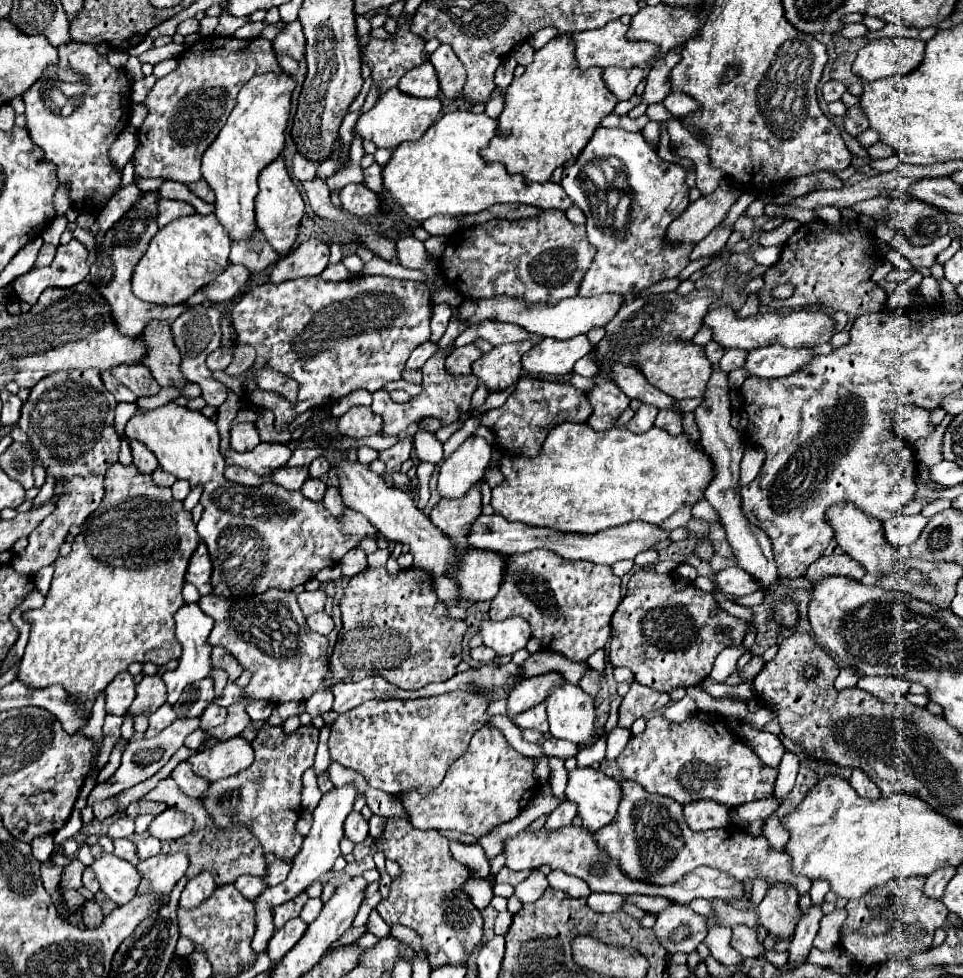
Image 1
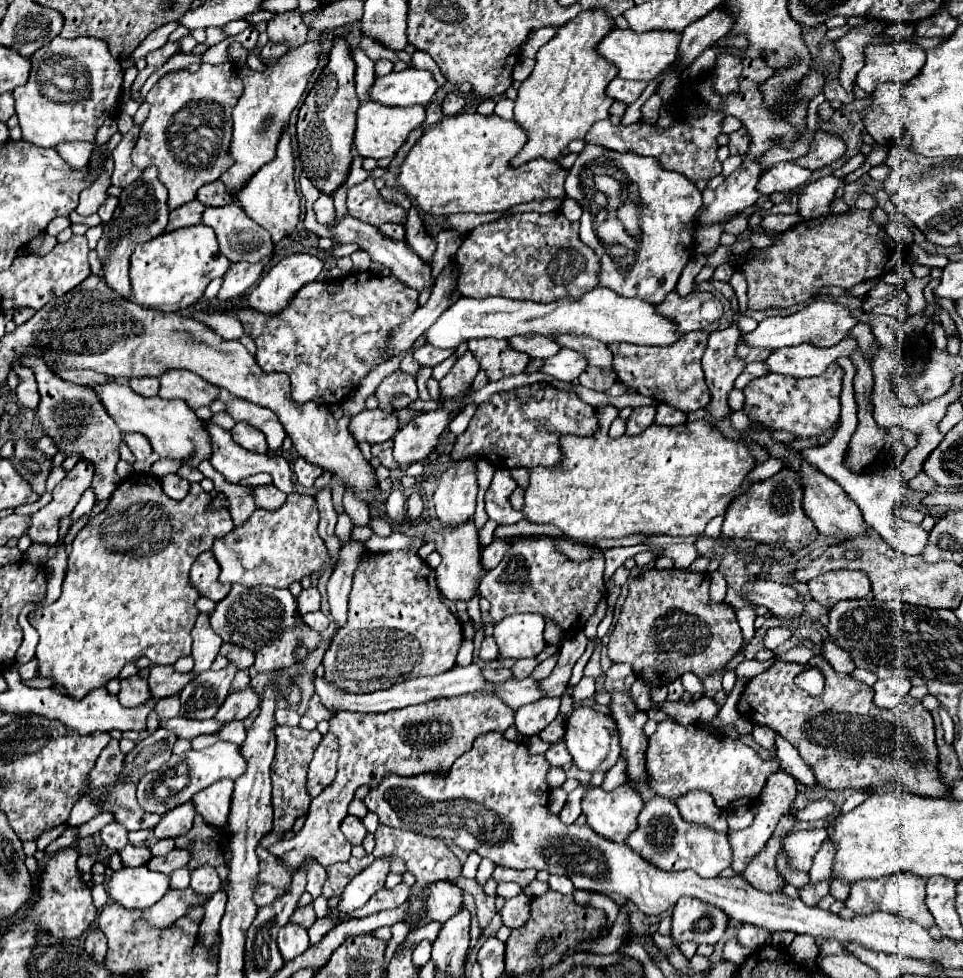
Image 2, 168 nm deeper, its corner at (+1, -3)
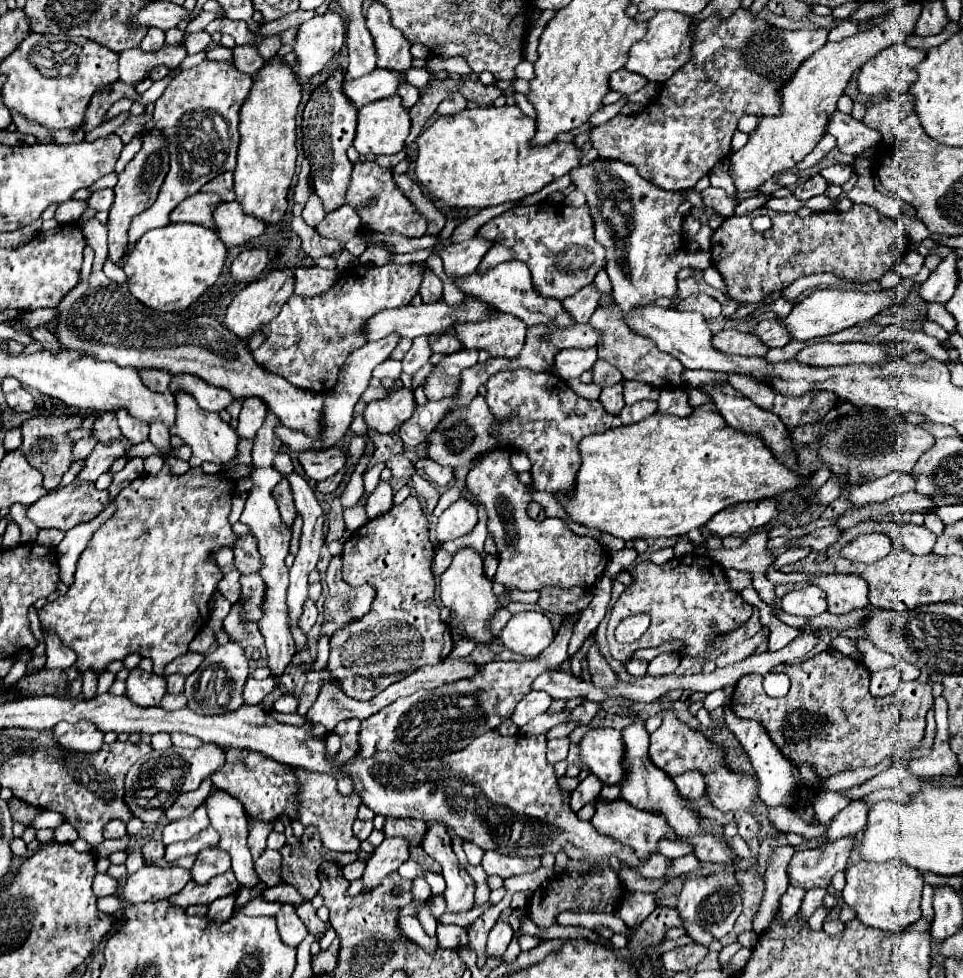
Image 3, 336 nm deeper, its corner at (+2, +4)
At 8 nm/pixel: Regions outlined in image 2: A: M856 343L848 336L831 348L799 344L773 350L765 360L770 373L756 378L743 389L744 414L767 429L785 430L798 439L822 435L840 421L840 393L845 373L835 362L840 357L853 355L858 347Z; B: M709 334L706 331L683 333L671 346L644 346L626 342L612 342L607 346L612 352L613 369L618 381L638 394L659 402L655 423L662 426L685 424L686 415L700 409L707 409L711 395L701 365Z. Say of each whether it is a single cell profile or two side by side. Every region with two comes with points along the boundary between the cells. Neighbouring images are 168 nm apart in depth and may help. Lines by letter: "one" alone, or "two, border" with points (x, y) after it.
A: two, border (834, 363), (814, 376), (794, 377), (773, 371), (770, 373)
B: two, border (659, 403), (673, 405), (686, 414)

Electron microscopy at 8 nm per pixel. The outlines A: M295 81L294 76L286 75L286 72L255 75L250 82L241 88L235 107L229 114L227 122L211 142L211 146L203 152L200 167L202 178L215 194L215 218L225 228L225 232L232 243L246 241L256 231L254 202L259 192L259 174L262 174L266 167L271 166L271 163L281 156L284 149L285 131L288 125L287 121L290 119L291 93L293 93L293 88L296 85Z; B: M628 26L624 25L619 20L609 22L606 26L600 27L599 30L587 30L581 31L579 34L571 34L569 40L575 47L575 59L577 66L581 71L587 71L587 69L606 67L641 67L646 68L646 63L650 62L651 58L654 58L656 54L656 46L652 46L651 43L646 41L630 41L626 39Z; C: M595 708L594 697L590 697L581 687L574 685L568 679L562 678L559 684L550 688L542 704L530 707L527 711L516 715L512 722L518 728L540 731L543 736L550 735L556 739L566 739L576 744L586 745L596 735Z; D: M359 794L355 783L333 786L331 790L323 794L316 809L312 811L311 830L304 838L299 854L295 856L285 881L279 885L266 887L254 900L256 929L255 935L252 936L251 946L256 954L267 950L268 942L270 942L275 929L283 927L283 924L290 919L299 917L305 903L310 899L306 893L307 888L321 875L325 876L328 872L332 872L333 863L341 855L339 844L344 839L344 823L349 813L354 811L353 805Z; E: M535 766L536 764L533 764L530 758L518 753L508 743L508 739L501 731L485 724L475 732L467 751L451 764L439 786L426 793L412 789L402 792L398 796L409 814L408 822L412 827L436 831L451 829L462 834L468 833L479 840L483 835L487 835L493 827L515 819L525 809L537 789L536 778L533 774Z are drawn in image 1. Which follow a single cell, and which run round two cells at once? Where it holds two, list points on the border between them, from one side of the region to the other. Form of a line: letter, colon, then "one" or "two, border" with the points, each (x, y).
A: one
B: one
C: two, border (543, 703), (547, 715), (549, 734)
D: two, border (305, 891), (303, 890), (288, 901), (282, 902), (273, 908), (271, 920), (275, 928)
E: one

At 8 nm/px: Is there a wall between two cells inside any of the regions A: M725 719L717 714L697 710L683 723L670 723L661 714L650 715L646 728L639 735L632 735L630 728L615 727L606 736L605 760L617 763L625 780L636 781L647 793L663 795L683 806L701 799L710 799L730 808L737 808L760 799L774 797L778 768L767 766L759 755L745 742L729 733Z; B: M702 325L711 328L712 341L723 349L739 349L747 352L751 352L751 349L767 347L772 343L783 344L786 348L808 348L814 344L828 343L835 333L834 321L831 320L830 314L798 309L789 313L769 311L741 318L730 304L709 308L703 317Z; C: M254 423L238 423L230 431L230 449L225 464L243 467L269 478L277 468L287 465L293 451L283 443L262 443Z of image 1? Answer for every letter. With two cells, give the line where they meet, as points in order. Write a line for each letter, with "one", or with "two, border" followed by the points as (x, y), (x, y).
A: two, border (632, 735), (623, 748), (614, 760)
B: one
C: two, border (261, 443), (259, 442), (253, 448), (244, 452), (230, 448)

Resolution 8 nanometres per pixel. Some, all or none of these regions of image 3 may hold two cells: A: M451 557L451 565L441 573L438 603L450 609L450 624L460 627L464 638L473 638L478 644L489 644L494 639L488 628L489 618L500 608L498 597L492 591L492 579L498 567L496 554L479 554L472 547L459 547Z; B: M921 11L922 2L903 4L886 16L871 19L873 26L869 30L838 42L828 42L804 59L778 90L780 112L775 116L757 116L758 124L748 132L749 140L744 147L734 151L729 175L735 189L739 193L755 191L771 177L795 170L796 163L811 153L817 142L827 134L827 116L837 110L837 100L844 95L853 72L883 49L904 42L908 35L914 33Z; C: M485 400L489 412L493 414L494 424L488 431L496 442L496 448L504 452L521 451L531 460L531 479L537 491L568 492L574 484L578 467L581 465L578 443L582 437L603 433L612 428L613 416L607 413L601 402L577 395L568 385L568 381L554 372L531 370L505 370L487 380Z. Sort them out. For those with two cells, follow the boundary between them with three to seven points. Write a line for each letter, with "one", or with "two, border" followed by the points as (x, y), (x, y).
A: two, border (483, 555), (482, 570), (491, 580)
B: one
C: one

